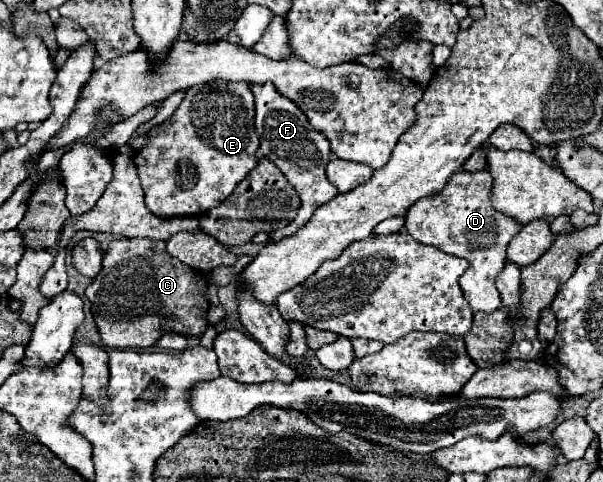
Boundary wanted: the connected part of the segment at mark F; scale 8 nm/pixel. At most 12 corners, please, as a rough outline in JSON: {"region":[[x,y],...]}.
{"region":[[272,83],[252,85],[260,149],[302,199],[272,241],[338,195],[330,143]]}

